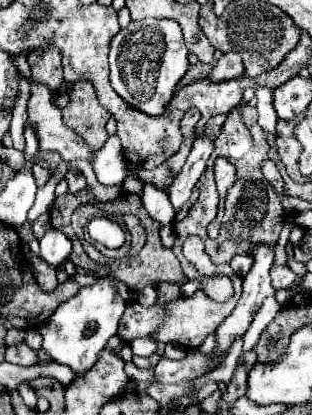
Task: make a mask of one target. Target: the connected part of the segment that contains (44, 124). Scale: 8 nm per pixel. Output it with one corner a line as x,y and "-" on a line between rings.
29,79
31,83
31,99
29,99
29,123
35,127
39,135
41,149
51,149
61,155
63,161
93,161
95,149
89,149
85,139
69,129
63,121
61,111
51,105
51,87

